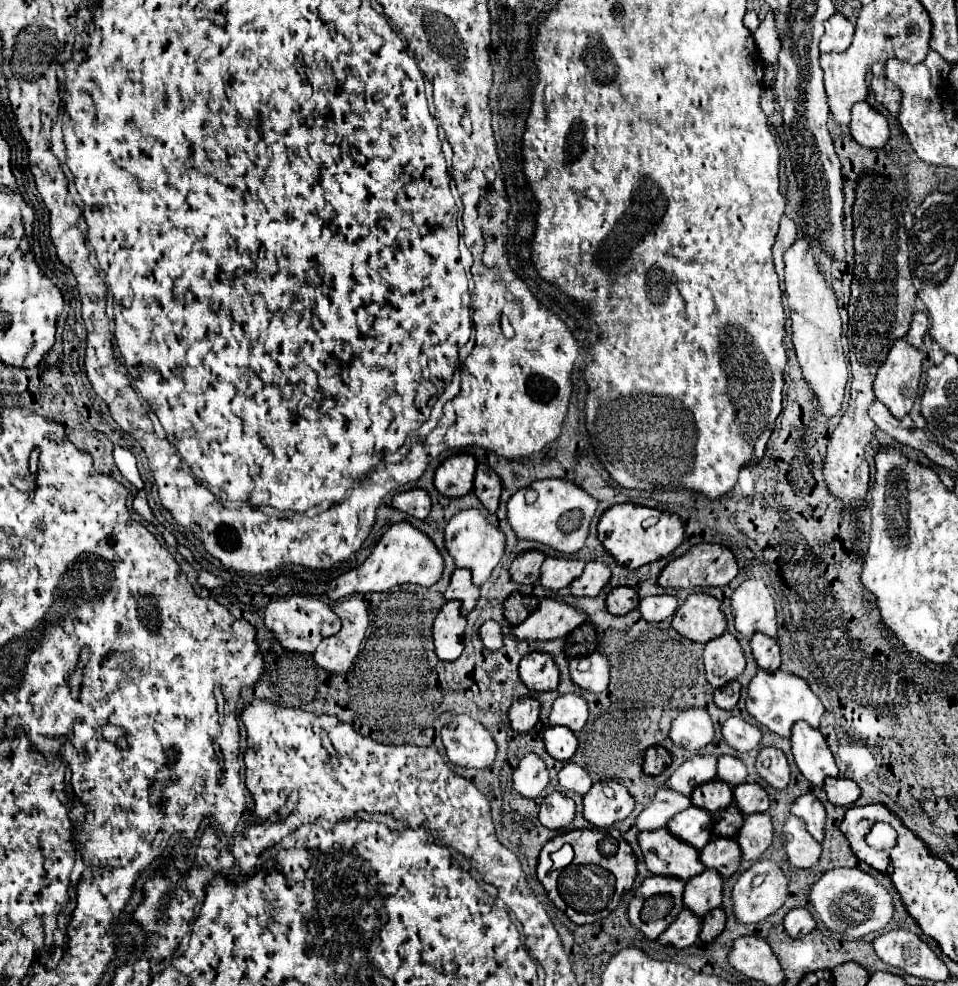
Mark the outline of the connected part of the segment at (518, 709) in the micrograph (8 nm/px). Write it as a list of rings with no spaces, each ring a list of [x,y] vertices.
[[[524,697],[516,701],[508,711],[510,729],[524,735],[532,731],[532,727],[538,723],[538,715],[540,715],[540,703],[532,697]]]

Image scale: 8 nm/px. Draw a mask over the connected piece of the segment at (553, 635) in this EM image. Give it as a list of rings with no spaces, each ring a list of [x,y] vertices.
[[[544,599],[524,623],[512,627],[512,637],[520,641],[548,641],[548,639],[562,639],[572,629],[576,629],[580,623],[584,623],[584,617],[574,607]]]

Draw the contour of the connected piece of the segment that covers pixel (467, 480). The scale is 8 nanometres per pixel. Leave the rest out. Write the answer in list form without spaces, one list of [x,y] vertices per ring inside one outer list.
[[[454,455],[446,459],[434,475],[434,487],[444,497],[464,497],[472,491],[476,459],[472,455]]]

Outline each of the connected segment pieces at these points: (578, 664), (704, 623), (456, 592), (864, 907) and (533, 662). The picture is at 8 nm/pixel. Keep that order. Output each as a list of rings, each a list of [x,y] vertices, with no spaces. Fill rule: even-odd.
[[[592,653],[586,657],[572,659],[568,665],[570,679],[580,689],[586,689],[590,693],[602,693],[608,687],[608,661],[600,653]]]
[[[706,593],[690,595],[674,613],[672,629],[684,639],[696,643],[708,643],[726,631],[724,613],[720,611],[720,601]]]
[[[456,569],[452,579],[450,579],[448,589],[444,591],[444,599],[446,601],[450,601],[450,599],[460,601],[462,603],[460,605],[460,615],[466,617],[474,609],[478,597],[480,597],[480,589],[472,583],[470,571],[468,569]]]
[[[858,867],[854,869],[832,869],[826,871],[808,893],[810,905],[816,909],[818,919],[834,933],[842,933],[850,939],[862,939],[868,933],[884,929],[894,915],[892,895],[876,883],[876,879]]]
[[[528,653],[520,661],[520,681],[530,691],[552,691],[558,687],[558,669],[550,655]]]

